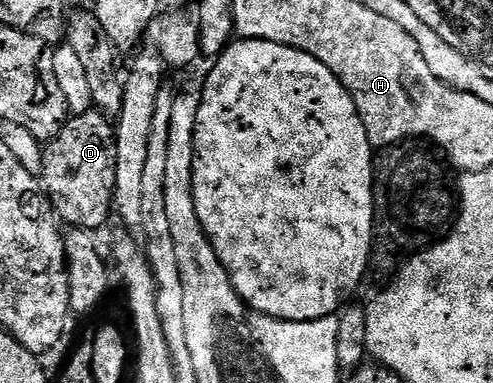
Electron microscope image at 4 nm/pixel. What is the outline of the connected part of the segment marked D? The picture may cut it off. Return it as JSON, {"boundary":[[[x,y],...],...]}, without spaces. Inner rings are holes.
{"boundary":[[[94,108],[68,117],[58,136],[44,145],[41,181],[56,215],[68,227],[95,232],[98,226],[105,225],[115,205],[115,127],[112,119]]]}

